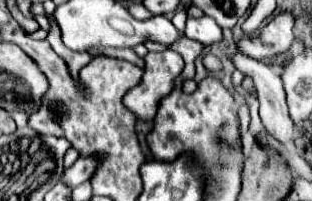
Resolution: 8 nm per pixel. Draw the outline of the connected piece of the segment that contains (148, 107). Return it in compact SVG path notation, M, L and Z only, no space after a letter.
M173 49L147 53L143 77L139 85L125 93L123 105L129 107L139 121L151 121L157 113L159 101L173 89L183 67L183 57Z

